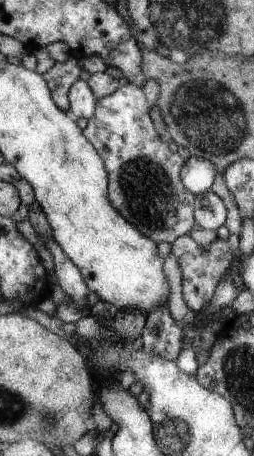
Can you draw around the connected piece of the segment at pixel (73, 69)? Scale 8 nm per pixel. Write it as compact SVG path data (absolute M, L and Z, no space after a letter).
M71 56L66 62L58 62L44 74L44 80L50 88L54 104L68 113L69 91L74 82L80 79L82 64L78 57Z

